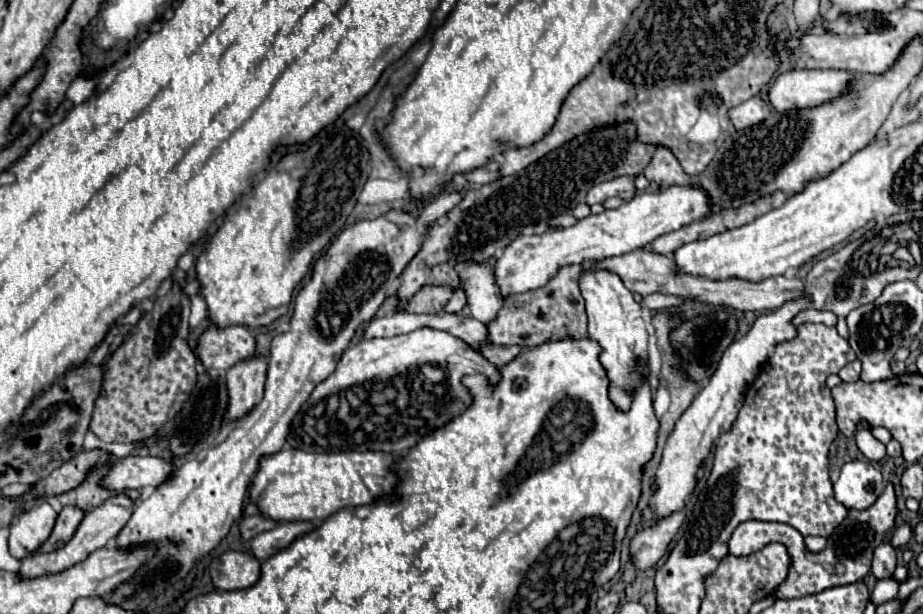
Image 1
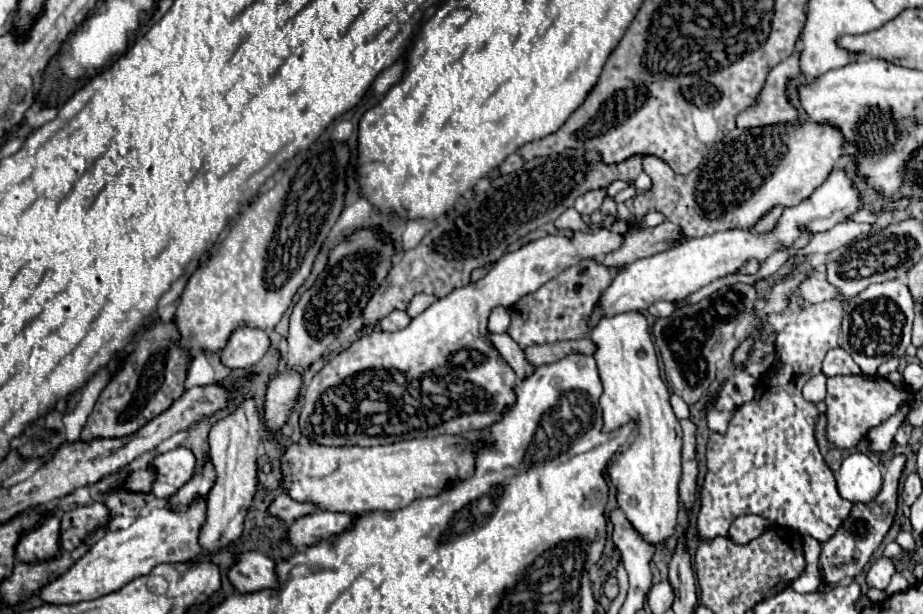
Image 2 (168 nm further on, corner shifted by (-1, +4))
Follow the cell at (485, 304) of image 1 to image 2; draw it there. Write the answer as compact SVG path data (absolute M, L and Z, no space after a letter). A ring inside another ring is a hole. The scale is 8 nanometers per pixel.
M496 306L488 318L488 330L490 332L506 332L510 324L510 314L508 308L504 306Z

